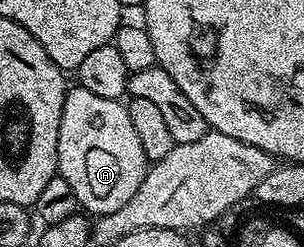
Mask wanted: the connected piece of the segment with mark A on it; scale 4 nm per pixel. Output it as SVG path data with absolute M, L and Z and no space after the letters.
M78 85L72 86L65 97L57 157L58 174L69 181L79 207L95 217L121 209L141 189L141 181L145 181L149 170L145 149L141 149L126 106L118 99L97 97L97 93L89 93L89 89Z

